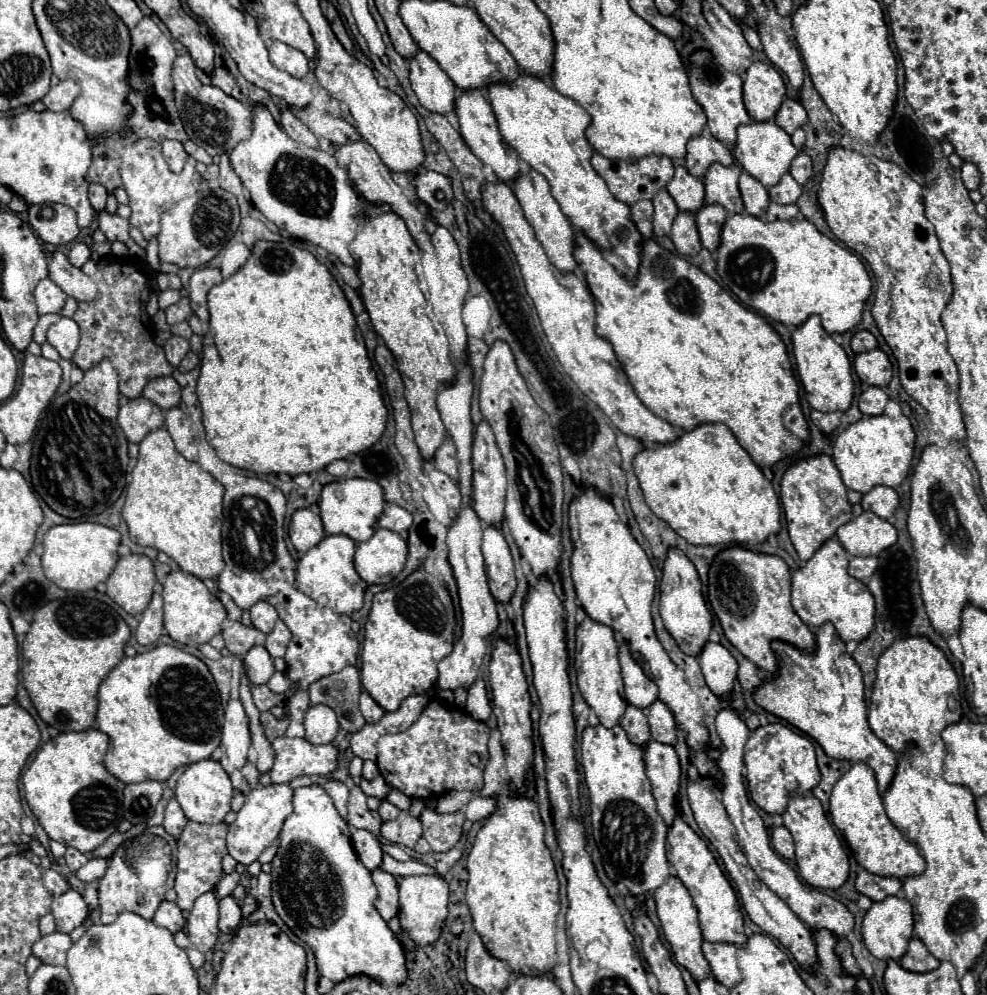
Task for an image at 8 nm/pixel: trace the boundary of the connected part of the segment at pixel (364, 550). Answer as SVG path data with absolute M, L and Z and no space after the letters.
M375 529L371 539L357 543L355 569L367 585L385 583L405 567L405 559L407 541L391 529Z

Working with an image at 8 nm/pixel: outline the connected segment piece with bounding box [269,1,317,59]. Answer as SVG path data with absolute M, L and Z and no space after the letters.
M285 1L279 7L279 11L269 19L269 31L273 39L299 49L307 59L315 59L317 43L311 35L311 29L307 27L307 21L293 3Z

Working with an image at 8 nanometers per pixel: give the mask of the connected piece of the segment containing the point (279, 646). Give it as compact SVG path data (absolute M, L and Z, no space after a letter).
M277 621L275 629L265 639L265 649L269 651L271 657L283 657L289 641L291 641L291 631L285 627L283 621Z

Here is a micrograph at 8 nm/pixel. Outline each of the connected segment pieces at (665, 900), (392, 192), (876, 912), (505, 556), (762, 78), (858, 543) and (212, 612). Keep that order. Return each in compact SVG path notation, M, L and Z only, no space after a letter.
M669 877L661 887L655 889L655 901L657 901L657 915L661 919L661 927L665 933L665 939L669 941L671 949L673 949L673 957L675 961L689 969L693 979L705 979L711 975L711 967L709 961L705 959L701 945L703 945L703 937L701 937L701 929L699 929L699 919L697 919L697 907L691 901L689 891L685 889L685 885L677 879L677 877Z
M355 141L355 143L341 145L341 147L337 149L335 157L337 157L337 163L347 169L347 173L349 173L351 181L355 183L357 191L363 193L363 197L365 197L369 203L389 203L389 205L393 207L393 211L399 213L399 215L405 219L407 229L409 229L409 233L413 235L413 239L417 241L417 245L419 245L425 253L429 253L429 255L435 253L435 247L431 247L431 235L425 231L425 215L411 203L411 199L407 199L407 197L403 195L403 189L391 179L389 169L383 167L383 161L379 159L377 151L375 151L367 141Z
M887 897L883 901L875 901L873 907L867 911L865 919L863 919L863 941L867 945L867 949L871 951L871 955L875 955L877 959L893 959L899 961L905 953L907 953L907 943L913 939L913 907L907 899L901 897Z
M493 525L483 529L483 557L487 565L491 595L497 603L507 603L517 589L517 577L509 545L503 539L503 533Z
M753 61L745 73L743 101L753 121L773 119L785 97L785 83L781 73L763 61Z
M863 511L837 529L837 539L849 555L879 555L897 541L897 529L871 511Z
M171 571L163 583L163 611L165 611L165 629L173 641L183 645L207 643L215 633L221 631L221 623L227 619L223 603L209 593L201 579L185 571Z

